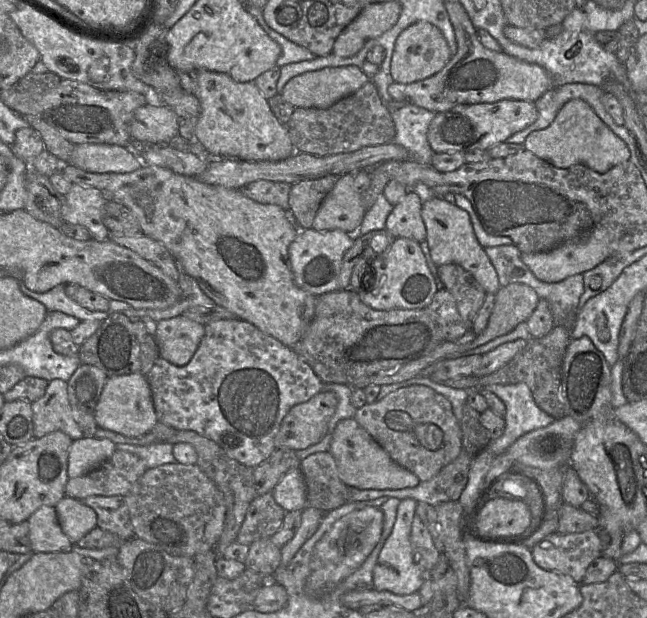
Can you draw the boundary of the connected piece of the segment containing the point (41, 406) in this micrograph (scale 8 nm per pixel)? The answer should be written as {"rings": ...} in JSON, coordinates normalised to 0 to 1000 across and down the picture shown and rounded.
{"rings":[[[76,617],[70,638],[49,650],[48,660],[51,709],[63,709],[88,696],[104,702],[113,714],[130,707],[113,675],[100,617]]]}

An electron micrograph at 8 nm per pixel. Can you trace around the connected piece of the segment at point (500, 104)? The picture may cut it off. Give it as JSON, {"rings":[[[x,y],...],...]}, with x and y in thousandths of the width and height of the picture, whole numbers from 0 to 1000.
{"rings":[[[774,162],[764,167],[713,168],[677,183],[663,202],[662,231],[671,248],[756,243],[810,210],[832,191],[827,165]]]}

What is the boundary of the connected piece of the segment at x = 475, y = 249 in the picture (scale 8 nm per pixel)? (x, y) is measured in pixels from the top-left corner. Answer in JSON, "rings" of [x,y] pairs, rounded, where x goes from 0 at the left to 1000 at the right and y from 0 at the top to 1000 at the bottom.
{"rings":[[[682,319],[652,328],[651,348],[658,367],[658,392],[671,427],[706,427],[728,442],[751,474],[767,476],[773,466],[768,440],[748,401],[739,392],[725,348]]]}

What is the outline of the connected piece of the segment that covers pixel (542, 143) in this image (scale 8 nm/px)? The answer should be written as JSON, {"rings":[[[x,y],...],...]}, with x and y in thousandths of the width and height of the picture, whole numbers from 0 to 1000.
{"rings":[[[898,160],[875,165],[864,176],[856,196],[845,207],[818,217],[808,236],[832,256],[867,273],[900,265],[921,278],[935,280],[974,257],[968,231],[946,214],[907,165]]]}

